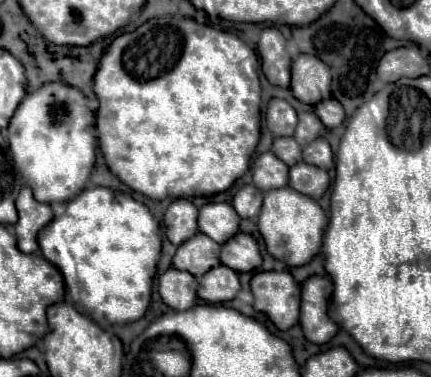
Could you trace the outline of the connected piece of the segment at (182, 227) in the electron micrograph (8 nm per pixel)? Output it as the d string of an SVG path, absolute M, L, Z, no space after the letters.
M176 198L164 214L168 240L178 246L184 240L192 238L198 232L196 218L198 218L198 208L186 198Z

